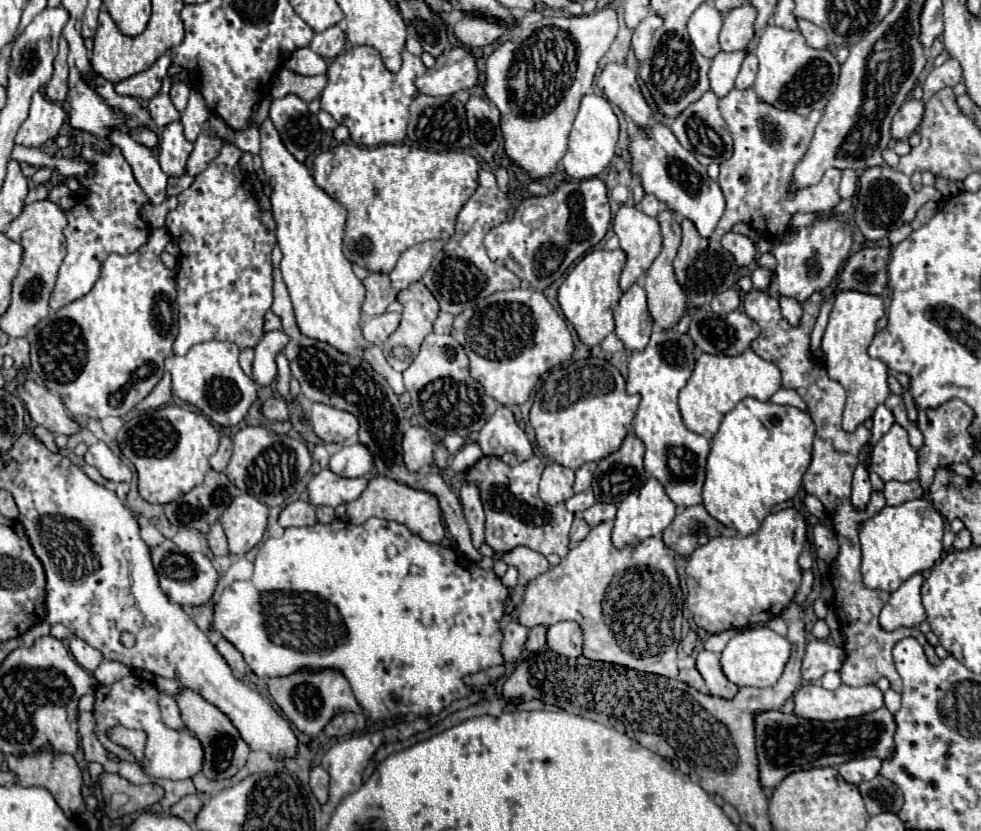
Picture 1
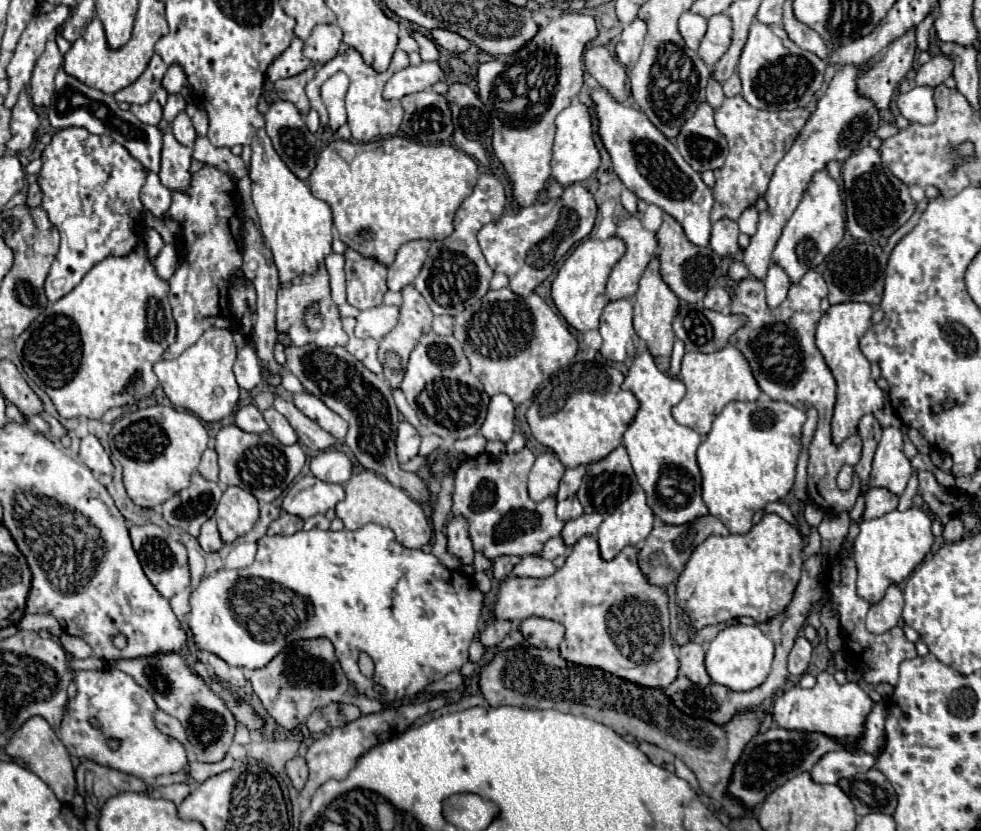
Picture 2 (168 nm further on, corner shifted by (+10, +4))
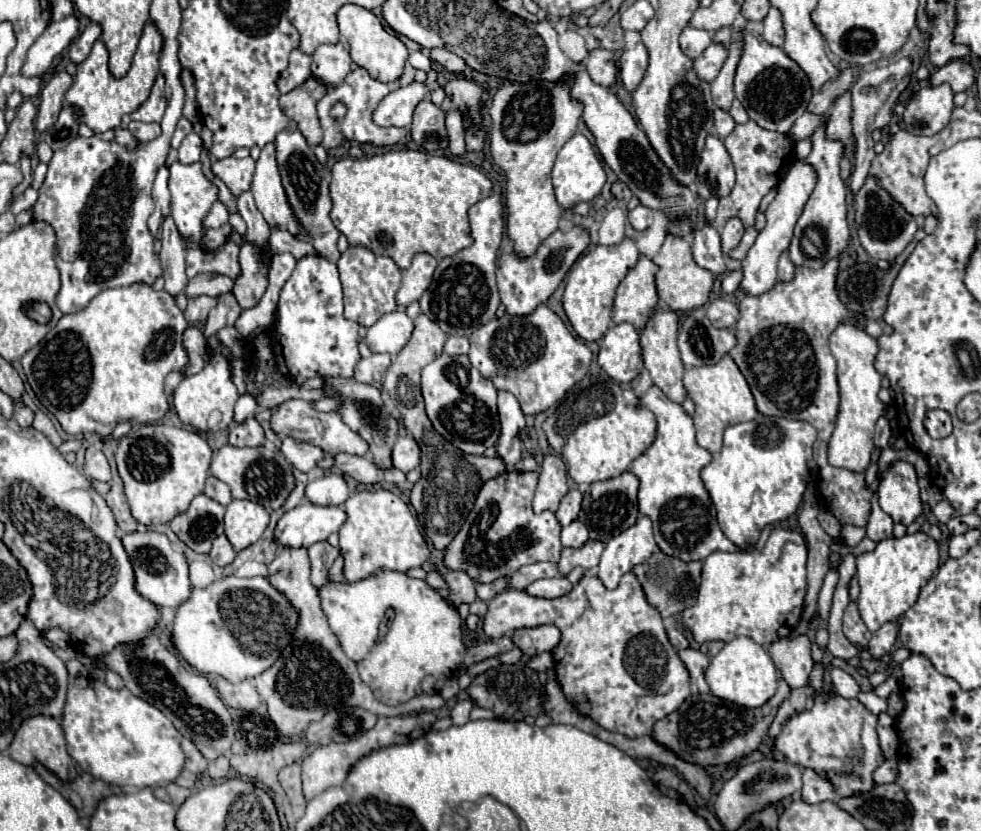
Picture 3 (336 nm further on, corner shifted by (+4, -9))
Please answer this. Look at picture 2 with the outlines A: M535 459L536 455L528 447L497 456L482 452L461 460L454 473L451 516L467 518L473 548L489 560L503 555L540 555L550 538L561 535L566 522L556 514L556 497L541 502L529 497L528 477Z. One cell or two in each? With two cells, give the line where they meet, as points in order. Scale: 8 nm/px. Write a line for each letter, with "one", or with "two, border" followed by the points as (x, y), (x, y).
A: one

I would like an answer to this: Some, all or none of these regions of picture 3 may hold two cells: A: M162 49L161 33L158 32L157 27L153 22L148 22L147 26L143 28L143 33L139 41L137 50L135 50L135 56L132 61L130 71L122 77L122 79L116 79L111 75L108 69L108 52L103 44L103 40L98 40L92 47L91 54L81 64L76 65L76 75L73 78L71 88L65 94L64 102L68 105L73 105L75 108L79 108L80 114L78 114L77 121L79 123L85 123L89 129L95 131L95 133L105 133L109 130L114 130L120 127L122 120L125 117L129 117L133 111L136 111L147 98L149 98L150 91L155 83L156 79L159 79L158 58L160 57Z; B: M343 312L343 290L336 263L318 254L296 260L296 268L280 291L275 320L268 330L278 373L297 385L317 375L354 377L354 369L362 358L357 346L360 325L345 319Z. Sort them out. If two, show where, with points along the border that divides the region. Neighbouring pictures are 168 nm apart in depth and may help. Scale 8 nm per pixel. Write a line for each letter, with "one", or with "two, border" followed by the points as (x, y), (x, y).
A: one
B: one

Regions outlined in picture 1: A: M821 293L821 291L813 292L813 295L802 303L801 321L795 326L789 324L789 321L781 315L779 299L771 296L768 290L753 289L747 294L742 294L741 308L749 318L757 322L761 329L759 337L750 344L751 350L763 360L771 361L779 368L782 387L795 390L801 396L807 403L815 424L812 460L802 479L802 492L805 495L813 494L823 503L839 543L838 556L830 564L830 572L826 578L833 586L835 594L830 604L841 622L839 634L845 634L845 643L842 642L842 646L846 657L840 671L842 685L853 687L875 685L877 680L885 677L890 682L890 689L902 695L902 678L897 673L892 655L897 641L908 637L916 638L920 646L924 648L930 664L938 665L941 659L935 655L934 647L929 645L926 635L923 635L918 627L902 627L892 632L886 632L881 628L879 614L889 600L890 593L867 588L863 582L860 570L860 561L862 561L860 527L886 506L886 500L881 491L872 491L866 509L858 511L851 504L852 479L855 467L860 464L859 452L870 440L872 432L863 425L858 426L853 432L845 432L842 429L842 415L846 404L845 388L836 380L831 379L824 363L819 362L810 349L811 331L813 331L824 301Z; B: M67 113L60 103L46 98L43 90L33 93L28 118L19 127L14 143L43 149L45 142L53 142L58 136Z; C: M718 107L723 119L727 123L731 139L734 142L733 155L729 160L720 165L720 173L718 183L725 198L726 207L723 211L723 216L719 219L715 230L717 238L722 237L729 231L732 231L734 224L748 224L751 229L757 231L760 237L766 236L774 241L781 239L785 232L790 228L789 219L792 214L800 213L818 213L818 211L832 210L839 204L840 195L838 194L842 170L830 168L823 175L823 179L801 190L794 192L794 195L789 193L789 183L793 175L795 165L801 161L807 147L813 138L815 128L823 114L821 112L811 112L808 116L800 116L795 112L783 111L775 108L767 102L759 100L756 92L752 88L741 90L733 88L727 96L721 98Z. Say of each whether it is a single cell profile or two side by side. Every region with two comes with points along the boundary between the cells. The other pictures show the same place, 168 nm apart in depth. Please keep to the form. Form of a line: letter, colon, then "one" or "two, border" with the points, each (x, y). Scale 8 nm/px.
A: one
B: one
C: one

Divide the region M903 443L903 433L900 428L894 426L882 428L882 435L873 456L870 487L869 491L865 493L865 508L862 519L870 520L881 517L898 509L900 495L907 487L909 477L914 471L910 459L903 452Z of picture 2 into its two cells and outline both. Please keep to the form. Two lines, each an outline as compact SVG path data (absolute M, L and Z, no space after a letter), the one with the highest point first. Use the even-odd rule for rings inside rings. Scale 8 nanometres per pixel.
M882 428L882 435L873 456L870 487L883 487L896 495L902 495L914 471L910 459L903 452L903 443L900 428Z
M869 487L864 498L865 508L862 519L870 520L898 509L900 495L896 495L887 488Z

